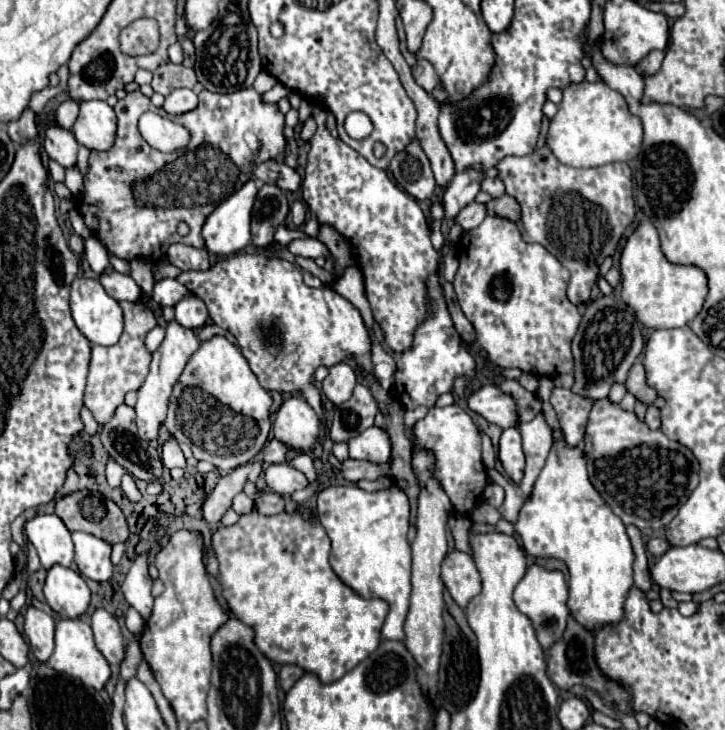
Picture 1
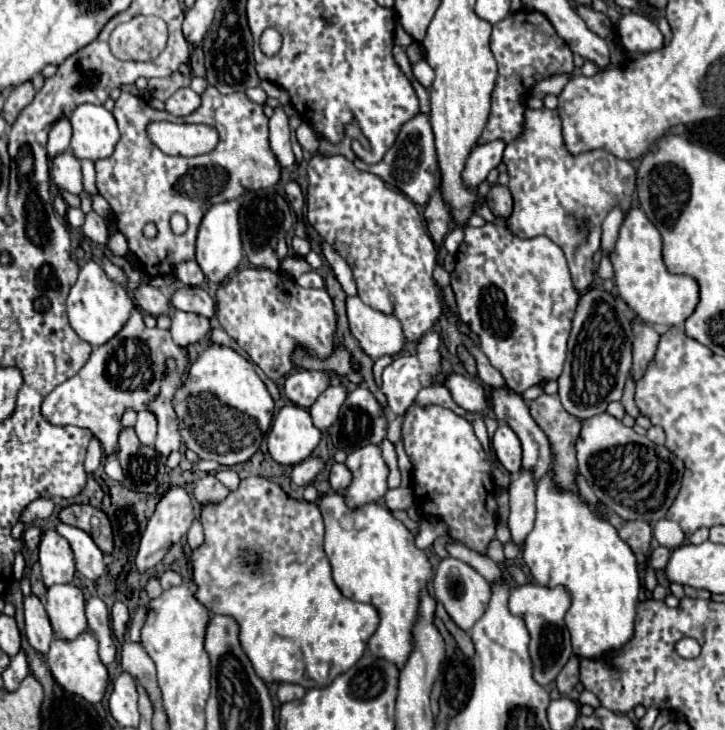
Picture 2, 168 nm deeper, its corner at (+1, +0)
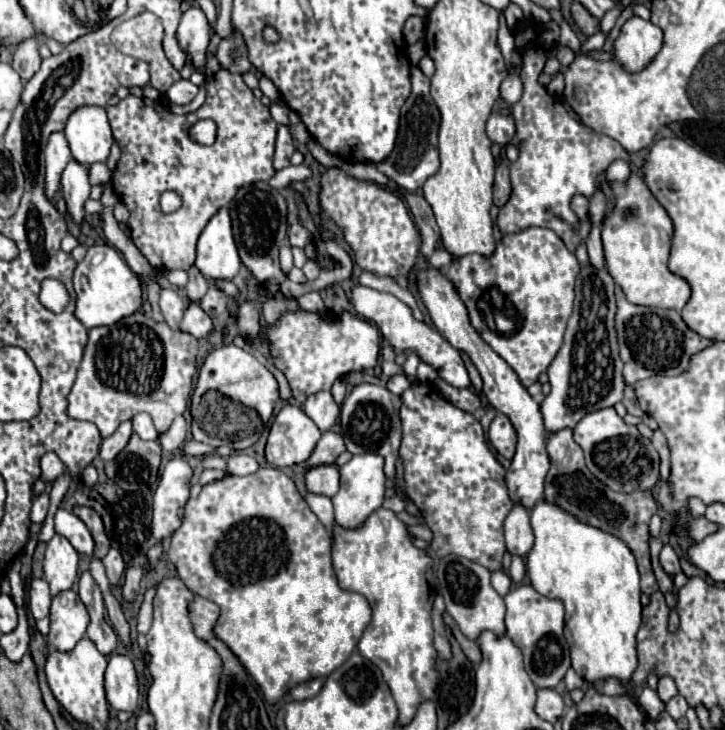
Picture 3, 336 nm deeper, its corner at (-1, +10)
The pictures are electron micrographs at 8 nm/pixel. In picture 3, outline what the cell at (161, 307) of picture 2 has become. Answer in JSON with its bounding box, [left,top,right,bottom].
[160,288,186,332]

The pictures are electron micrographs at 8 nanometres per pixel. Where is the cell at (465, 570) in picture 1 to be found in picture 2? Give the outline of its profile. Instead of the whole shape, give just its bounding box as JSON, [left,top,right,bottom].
[434,558,490,632]

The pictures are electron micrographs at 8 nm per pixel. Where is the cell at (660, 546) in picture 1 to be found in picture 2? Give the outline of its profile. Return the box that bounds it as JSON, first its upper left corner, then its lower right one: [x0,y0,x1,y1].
[650,546,670,570]

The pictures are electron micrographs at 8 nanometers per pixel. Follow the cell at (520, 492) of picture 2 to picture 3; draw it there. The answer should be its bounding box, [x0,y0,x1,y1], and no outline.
[504,506,534,556]

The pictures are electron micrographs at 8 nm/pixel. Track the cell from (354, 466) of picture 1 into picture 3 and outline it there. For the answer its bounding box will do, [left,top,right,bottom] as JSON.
[304,466,340,498]

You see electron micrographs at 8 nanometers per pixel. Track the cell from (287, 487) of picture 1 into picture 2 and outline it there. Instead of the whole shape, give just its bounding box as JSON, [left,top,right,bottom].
[290,458,324,486]

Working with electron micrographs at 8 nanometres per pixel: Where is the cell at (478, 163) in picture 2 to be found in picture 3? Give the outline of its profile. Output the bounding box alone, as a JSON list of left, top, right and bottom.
[486,110,516,144]

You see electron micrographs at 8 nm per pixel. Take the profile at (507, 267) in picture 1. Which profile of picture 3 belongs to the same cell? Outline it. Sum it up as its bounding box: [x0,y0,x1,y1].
[446,228,580,388]

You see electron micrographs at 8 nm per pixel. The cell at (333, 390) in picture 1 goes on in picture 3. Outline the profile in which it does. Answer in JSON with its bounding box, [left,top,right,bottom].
[304,392,340,432]

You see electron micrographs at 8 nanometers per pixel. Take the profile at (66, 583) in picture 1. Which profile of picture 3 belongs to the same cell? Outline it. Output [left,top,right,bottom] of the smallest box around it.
[48,590,90,652]

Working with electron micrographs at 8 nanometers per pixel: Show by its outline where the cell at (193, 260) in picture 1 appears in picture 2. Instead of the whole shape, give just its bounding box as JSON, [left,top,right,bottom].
[174,260,204,286]

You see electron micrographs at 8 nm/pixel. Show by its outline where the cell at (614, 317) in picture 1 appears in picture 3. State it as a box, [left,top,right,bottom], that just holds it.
[540,264,624,434]

